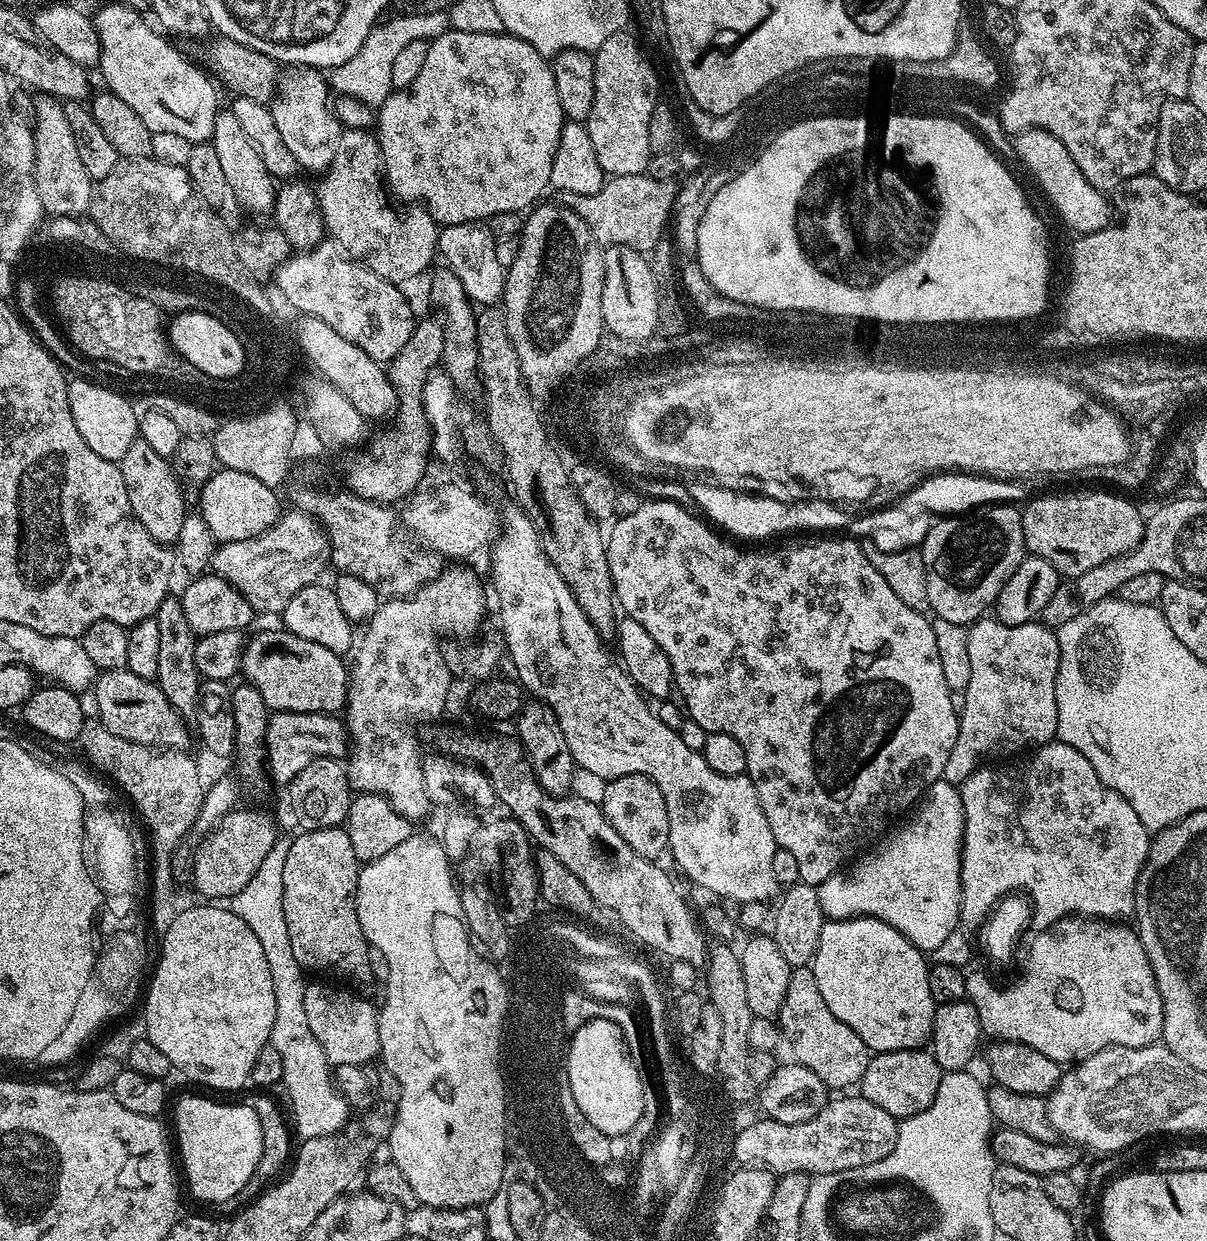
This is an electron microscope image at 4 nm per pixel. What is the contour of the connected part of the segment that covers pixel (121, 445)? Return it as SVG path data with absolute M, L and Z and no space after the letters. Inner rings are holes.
M74 378L68 380L68 401L74 426L78 426L78 434L82 434L86 446L102 458L119 462L138 438L138 417L132 409L133 401L112 388Z

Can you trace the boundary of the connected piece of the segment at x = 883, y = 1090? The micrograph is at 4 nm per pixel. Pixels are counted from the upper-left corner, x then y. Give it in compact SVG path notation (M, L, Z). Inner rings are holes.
M907 1048L877 1052L867 1061L865 1072L858 1083L858 1092L886 1110L887 1114L897 1118L908 1117L926 1110L934 1102L941 1075L942 1069L931 1051Z

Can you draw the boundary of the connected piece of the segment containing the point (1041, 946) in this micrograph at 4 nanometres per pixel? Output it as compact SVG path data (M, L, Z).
M1065 916L1051 928L1037 931L1024 960L1024 973L1012 988L999 988L990 977L969 971L967 999L977 1008L981 1029L996 1040L1017 1040L1057 1062L1079 1062L1114 1044L1141 1048L1157 1043L1164 1031L1162 988L1160 992L1143 942L1124 924L1127 923Z

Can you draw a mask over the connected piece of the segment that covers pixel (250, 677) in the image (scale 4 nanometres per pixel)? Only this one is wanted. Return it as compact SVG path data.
M260 632L249 639L240 656L242 676L262 694L269 709L278 712L326 712L336 714L345 707L348 698L350 672L337 653L306 642L292 632Z

